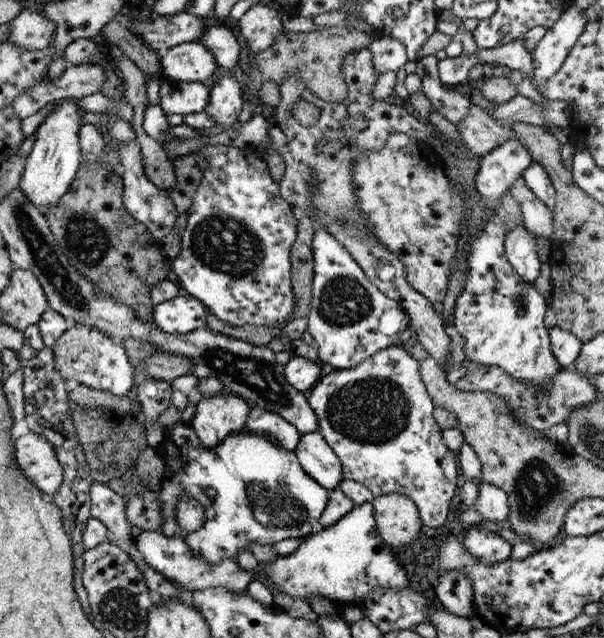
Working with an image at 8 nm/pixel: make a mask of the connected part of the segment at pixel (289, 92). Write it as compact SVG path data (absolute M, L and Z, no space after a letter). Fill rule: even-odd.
M367 47L351 52L342 61L341 74L346 82L347 95L339 102L325 102L312 96L305 88L303 80L295 76L283 78L278 90L279 102L274 107L274 112L266 116L270 145L277 150L285 165L283 177L278 184L279 194L292 208L299 208L312 221L315 220L315 227L325 228L325 232L329 232L329 236L333 236L349 252L366 278L407 313L413 342L420 344L437 366L445 368L450 338L442 329L441 316L435 313L431 303L413 291L406 282L404 266L397 255L375 241L371 231L365 227L365 215L355 205L353 185L349 183L351 162L357 160L361 152L377 152L379 148L383 148L391 133L403 133L428 142L427 136L438 131L431 123L418 119L405 104L391 104L371 97L371 88L378 74L373 69L371 53ZM297 100L307 100L319 109L315 123L307 127L300 126L291 113L291 106ZM309 178L317 180L315 189L309 187Z

